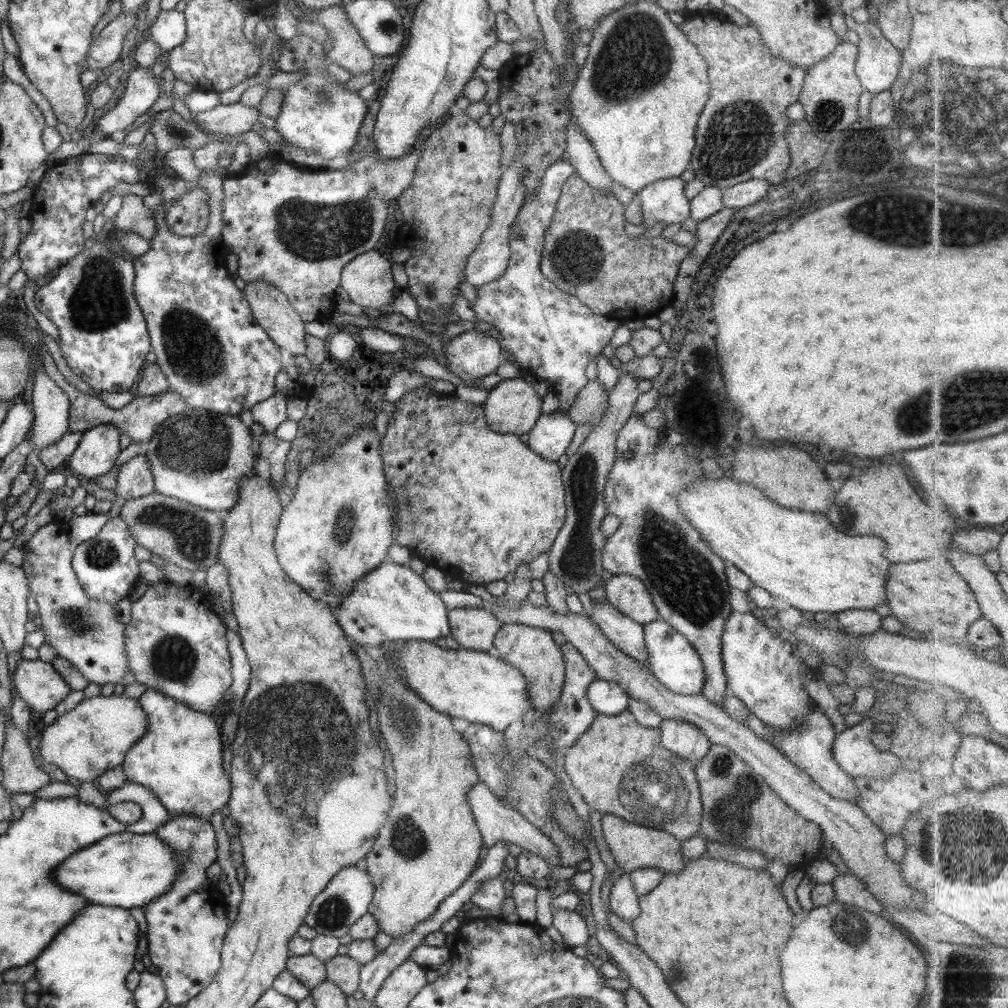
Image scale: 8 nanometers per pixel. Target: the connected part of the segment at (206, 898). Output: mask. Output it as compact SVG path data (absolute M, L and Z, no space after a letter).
M182 814L182 816L168 818L168 822L158 826L154 833L173 849L173 852L181 858L182 864L180 864L180 872L172 888L142 907L147 924L148 953L152 964L160 968L159 976L165 985L168 1004L184 1007L190 999L206 989L206 986L209 986L214 979L214 975L218 973L222 965L224 939L230 928L228 927L225 896L219 892L217 884L212 883L207 876L208 867L217 860L215 831L210 820Z

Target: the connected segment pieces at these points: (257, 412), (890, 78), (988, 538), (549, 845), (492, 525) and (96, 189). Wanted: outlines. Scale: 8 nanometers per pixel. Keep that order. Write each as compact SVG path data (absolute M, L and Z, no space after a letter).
M276 392L270 398L252 406L254 422L264 427L266 433L275 433L276 428L288 419L286 401L287 395Z
M844 14L844 22L850 30L858 32L859 51L855 73L860 84L872 95L888 91L900 72L900 49L884 37L879 25L872 21L860 23Z
M962 526L955 538L955 544L958 544L962 550L974 554L974 556L984 556L988 552L1000 548L1003 541L1004 529L994 532L994 530L970 530Z
M483 783L478 784L471 787L471 790L466 795L468 795L468 803L470 803L472 815L474 815L481 832L485 848L490 849L498 842L514 843L524 851L532 852L542 858L551 868L560 868L558 861L561 853L559 849L534 824L528 822L518 811L505 805L498 796L489 790L488 786Z
M421 386L405 393L394 402L394 412L388 422L386 435L382 438L381 454L387 482L396 493L394 508L395 512L398 512L396 525L399 528L396 542L409 548L413 556L422 557L426 564L434 565L445 575L450 575L456 583L461 581L466 586L486 586L489 582L504 580L516 566L532 562L538 554L548 551L567 518L565 488L562 480L563 470L560 469L560 466L556 462L543 459L537 452L530 450L527 444L520 441L519 435L494 432L487 425L483 404L466 402L454 394L440 394L431 388Z
M82 153L68 157L54 168L47 169L41 182L33 189L32 210L29 220L31 232L21 240L18 248L21 270L34 284L40 276L58 270L82 253L86 238L82 226L88 208L100 201L104 192L114 190L120 181L138 183L140 168L128 163L119 155Z

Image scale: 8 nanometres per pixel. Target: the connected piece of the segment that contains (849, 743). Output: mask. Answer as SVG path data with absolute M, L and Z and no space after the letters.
M864 718L857 726L847 728L833 743L834 759L852 777L886 779L897 772L897 762L871 742L874 722Z

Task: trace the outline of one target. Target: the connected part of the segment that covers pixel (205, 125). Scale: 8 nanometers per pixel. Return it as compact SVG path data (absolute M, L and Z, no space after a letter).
M239 102L231 105L218 103L210 110L192 114L190 120L196 120L195 125L206 132L238 136L252 130L252 125L259 120L260 115L259 107L250 108Z

